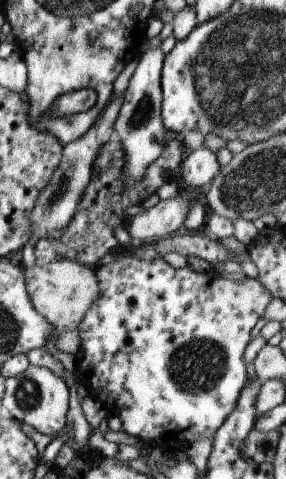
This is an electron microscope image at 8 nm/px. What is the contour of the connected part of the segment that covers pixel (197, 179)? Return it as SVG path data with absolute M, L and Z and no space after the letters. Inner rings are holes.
M204 146L184 156L180 171L188 187L202 189L211 183L220 166L216 154Z

